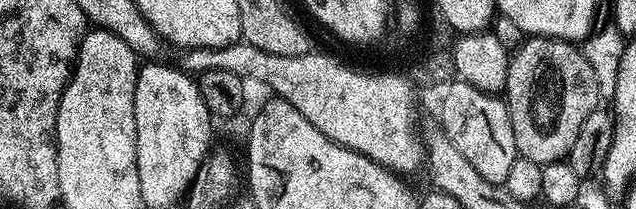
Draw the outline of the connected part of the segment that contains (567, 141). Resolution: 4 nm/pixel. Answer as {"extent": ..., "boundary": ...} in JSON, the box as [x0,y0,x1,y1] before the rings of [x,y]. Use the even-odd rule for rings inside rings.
{"extent":[505,35,600,163],"boundary":[[[533,35],[524,38],[518,47],[510,52],[507,60],[507,85],[505,102],[509,121],[513,125],[513,141],[519,150],[518,158],[552,163],[558,159],[566,159],[573,149],[573,141],[577,141],[577,133],[589,113],[600,106],[597,77],[593,77],[593,69],[589,61],[585,61],[582,50],[574,42],[565,39],[550,39],[547,35]]]}

